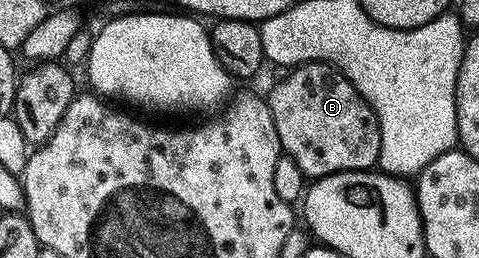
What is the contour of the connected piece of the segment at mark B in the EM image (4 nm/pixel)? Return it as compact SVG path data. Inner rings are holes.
M310 62L290 72L293 73L279 81L273 93L267 96L282 153L295 158L299 170L303 170L307 178L372 169L379 158L381 131L377 115L363 94L332 66L320 68Z

